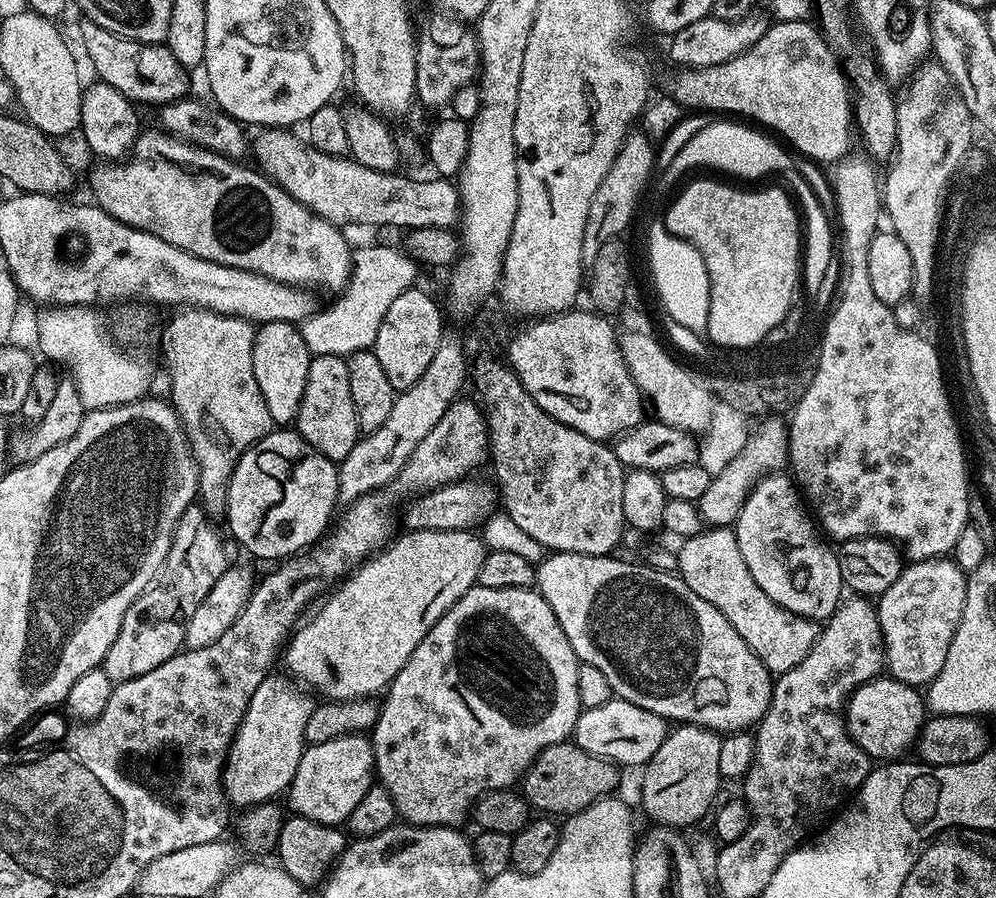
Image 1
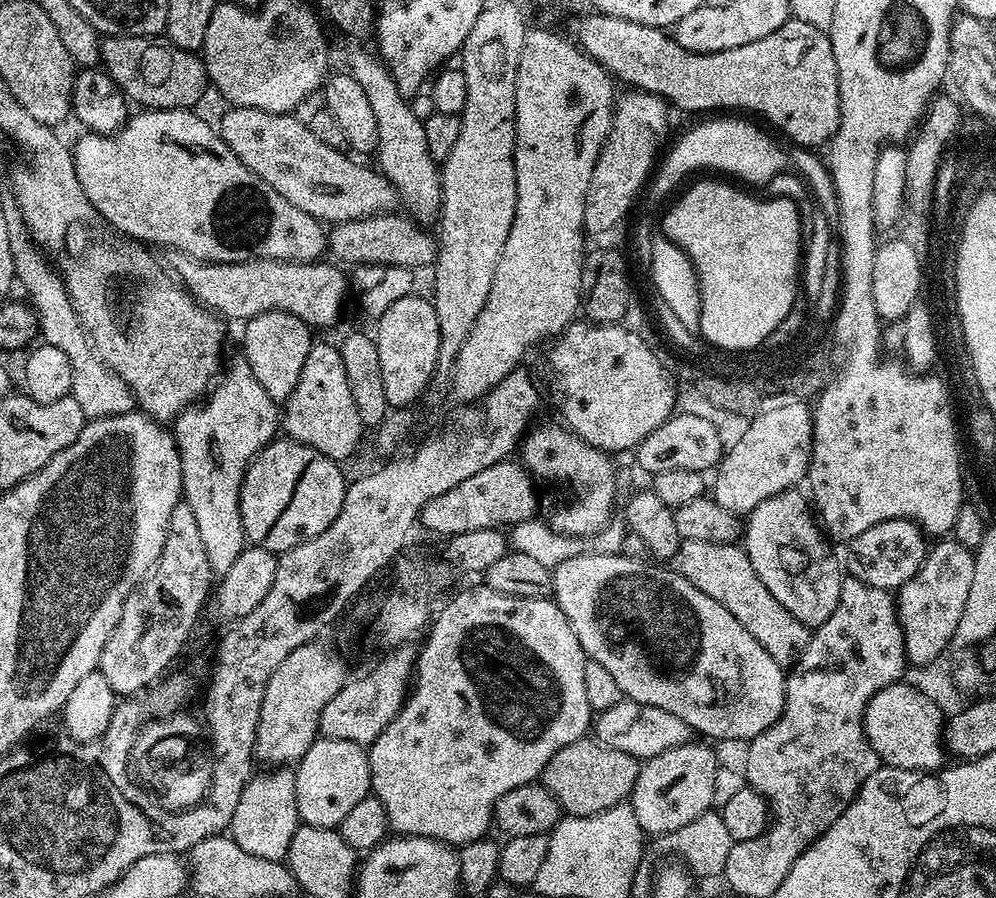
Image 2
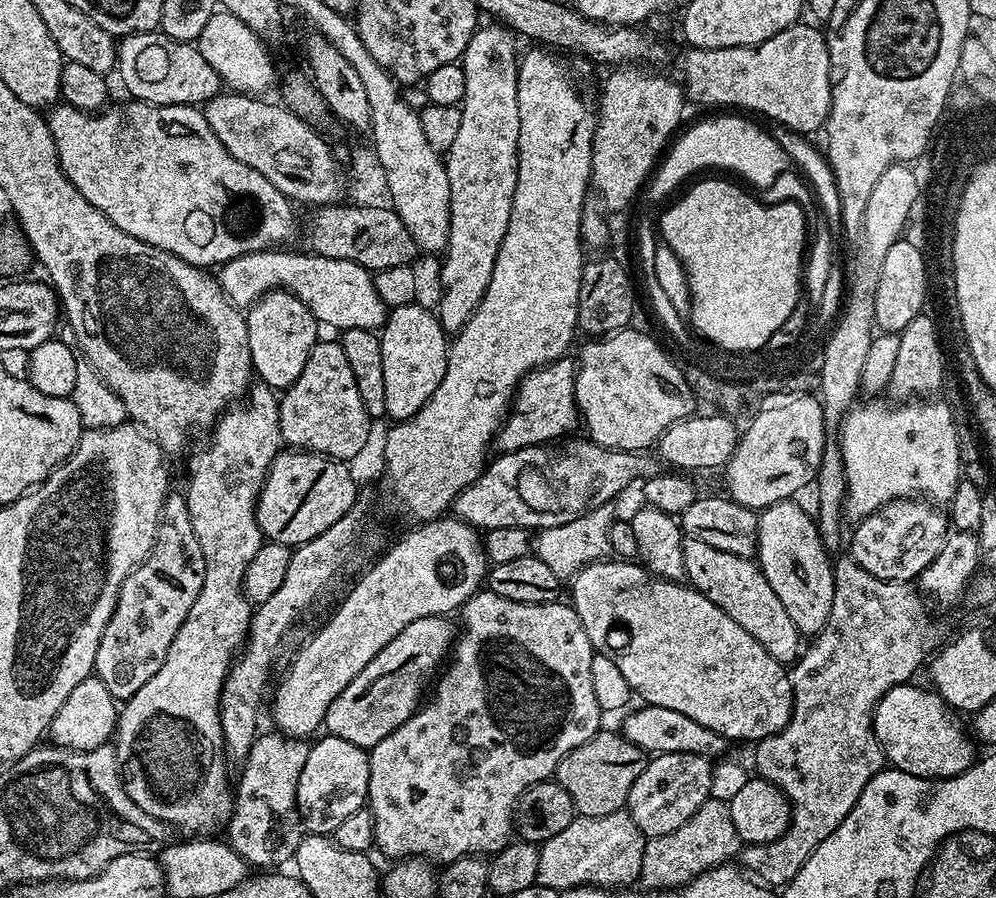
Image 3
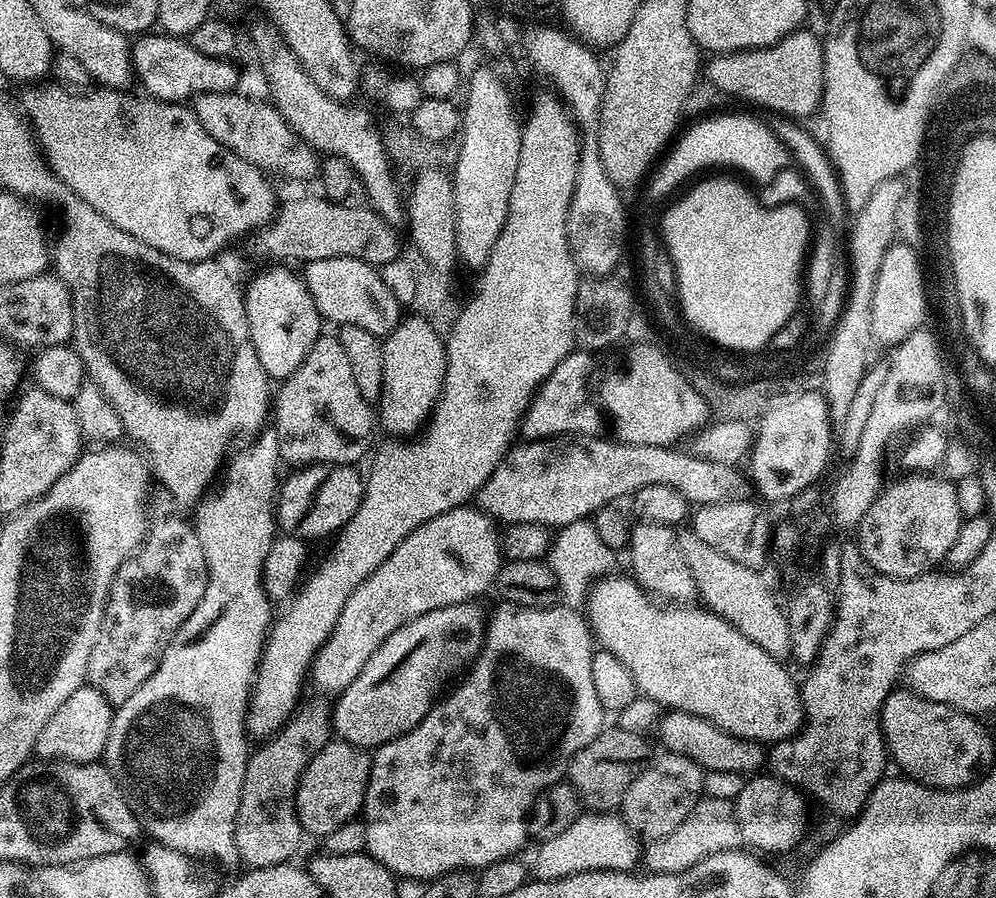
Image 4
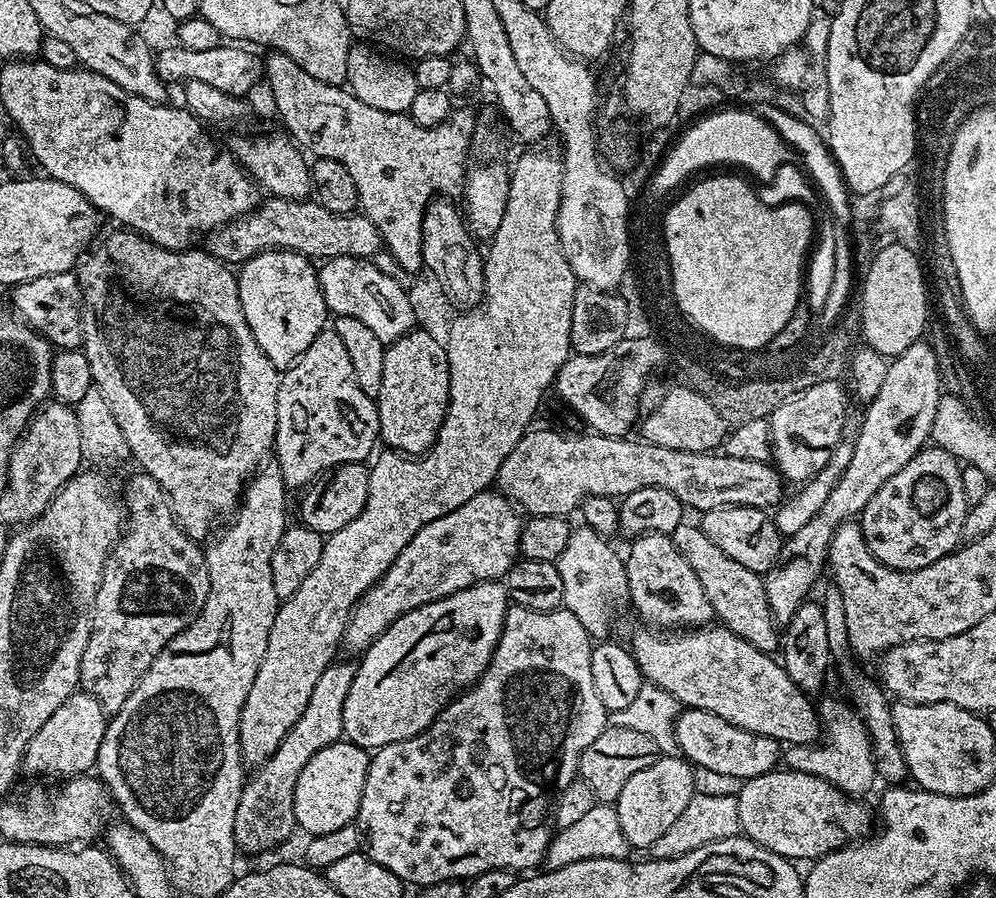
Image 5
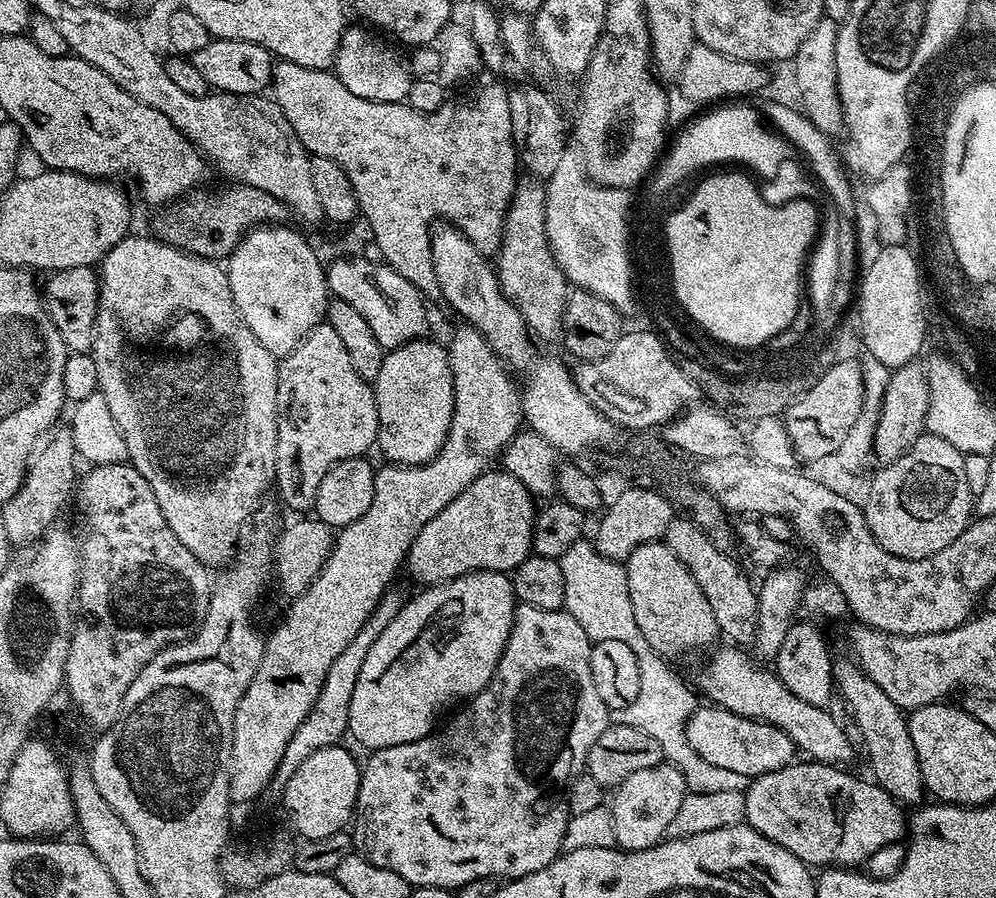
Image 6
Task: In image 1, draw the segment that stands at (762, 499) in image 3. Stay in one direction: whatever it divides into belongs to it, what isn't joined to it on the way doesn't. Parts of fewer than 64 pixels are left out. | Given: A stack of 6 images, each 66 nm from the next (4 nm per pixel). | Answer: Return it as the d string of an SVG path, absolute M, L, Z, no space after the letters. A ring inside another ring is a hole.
M768 420L752 437L743 441L743 448L720 473L713 475L710 486L706 486L706 494L698 502L701 517L709 525L727 528L735 525L743 504L747 502L752 489L763 478L779 473L780 468L789 463L788 456L789 429L780 420Z

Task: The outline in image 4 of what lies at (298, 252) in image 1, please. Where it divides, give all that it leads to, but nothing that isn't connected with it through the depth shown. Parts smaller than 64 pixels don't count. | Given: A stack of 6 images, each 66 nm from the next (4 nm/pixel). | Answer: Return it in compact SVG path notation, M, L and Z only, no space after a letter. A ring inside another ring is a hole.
M44 82L39 86L25 88L28 89L21 96L18 96L18 104L35 135L40 151L44 153L44 159L48 161L48 167L51 168L52 173L63 184L70 186L70 190L74 194L78 194L78 198L82 198L90 206L94 206L94 210L98 210L98 214L102 214L102 218L106 218L114 226L118 226L118 230L126 230L126 234L146 242L146 246L154 246L154 250L179 260L210 260L219 257L219 252L227 244L232 244L235 240L240 239L243 241L251 236L257 228L267 226L272 217L275 216L278 199L276 200L271 186L268 185L269 177L250 162L238 158L238 154L234 154L229 148L222 146L213 136L206 134L206 126L202 126L202 122L198 122L196 113L192 111L191 107L180 102L161 102L155 98L145 98L143 95L140 95L141 97L124 96L128 94L115 88L103 86L93 87L89 92L73 90L55 82Z

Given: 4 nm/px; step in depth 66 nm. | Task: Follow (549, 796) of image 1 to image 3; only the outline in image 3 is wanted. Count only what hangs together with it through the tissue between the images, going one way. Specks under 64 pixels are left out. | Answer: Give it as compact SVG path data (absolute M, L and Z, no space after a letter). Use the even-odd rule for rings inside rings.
M601 730L586 742L582 742L582 746L570 750L570 754L566 754L566 758L562 758L562 762L558 762L554 779L556 783L562 786L562 790L566 790L566 794L570 794L579 815L614 814L627 805L630 786L634 786L634 782L638 782L638 774L642 774L642 770L646 770L649 759L649 753L643 752L638 746L634 746L634 742L630 742L619 731Z

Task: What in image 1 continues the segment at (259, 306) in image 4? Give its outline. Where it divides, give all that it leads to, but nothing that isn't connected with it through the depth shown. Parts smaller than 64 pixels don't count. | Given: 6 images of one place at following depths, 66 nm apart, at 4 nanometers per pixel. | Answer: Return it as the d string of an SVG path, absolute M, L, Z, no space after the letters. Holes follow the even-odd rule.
M275 320L256 328L254 378L258 382L258 390L262 390L262 398L266 402L266 408L270 410L273 425L288 426L295 421L312 357L313 354L303 341L301 329L295 323Z

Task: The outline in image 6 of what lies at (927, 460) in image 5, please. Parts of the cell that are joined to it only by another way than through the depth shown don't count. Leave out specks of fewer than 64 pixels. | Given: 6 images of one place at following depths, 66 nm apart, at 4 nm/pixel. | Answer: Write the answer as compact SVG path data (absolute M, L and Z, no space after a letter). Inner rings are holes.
M931 434L920 435L909 449L896 460L889 460L872 480L868 497L862 500L866 526L870 534L890 554L898 558L930 558L938 550L946 550L962 530L966 530L974 516L974 497L970 486L966 486L965 453L959 452L950 442Z

